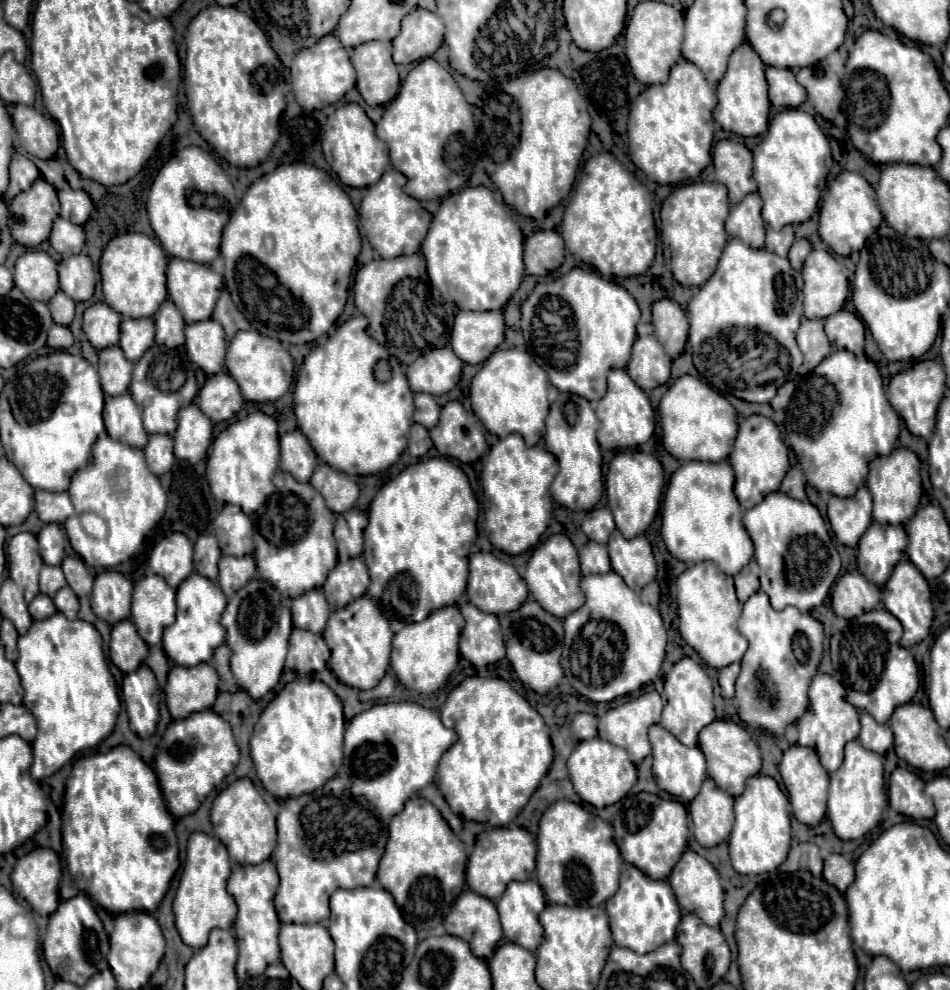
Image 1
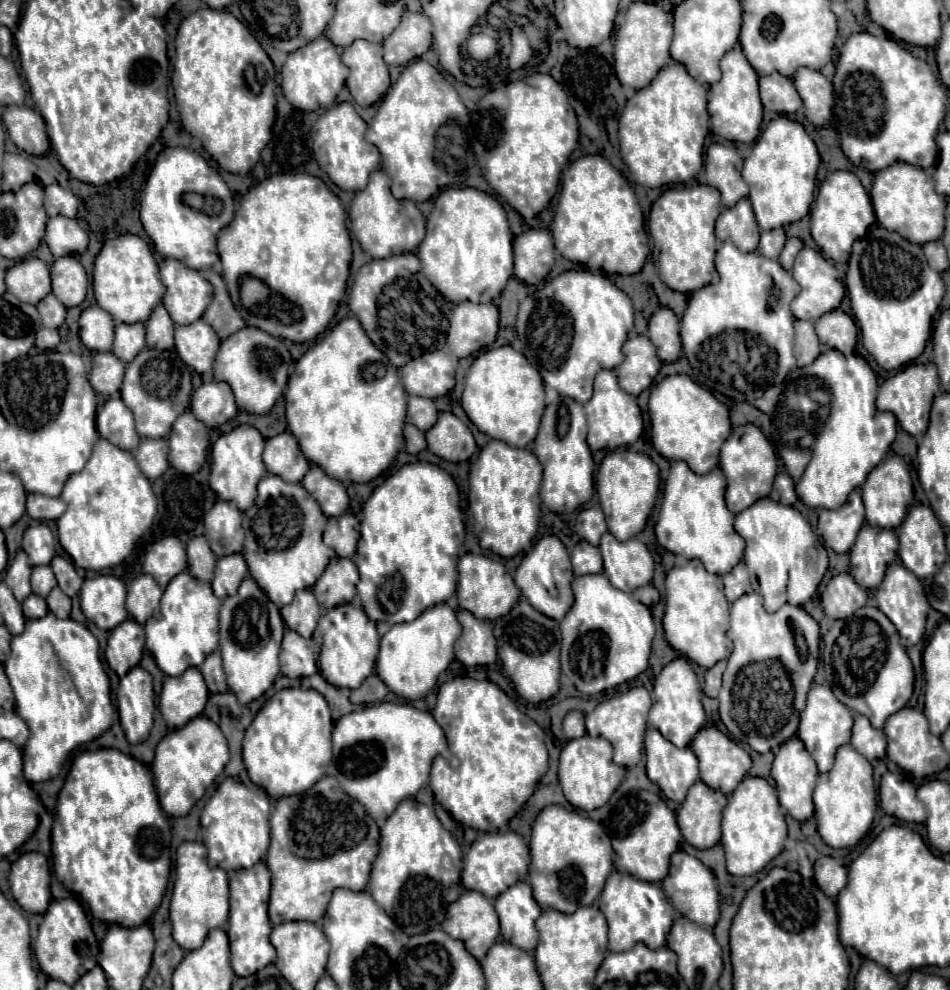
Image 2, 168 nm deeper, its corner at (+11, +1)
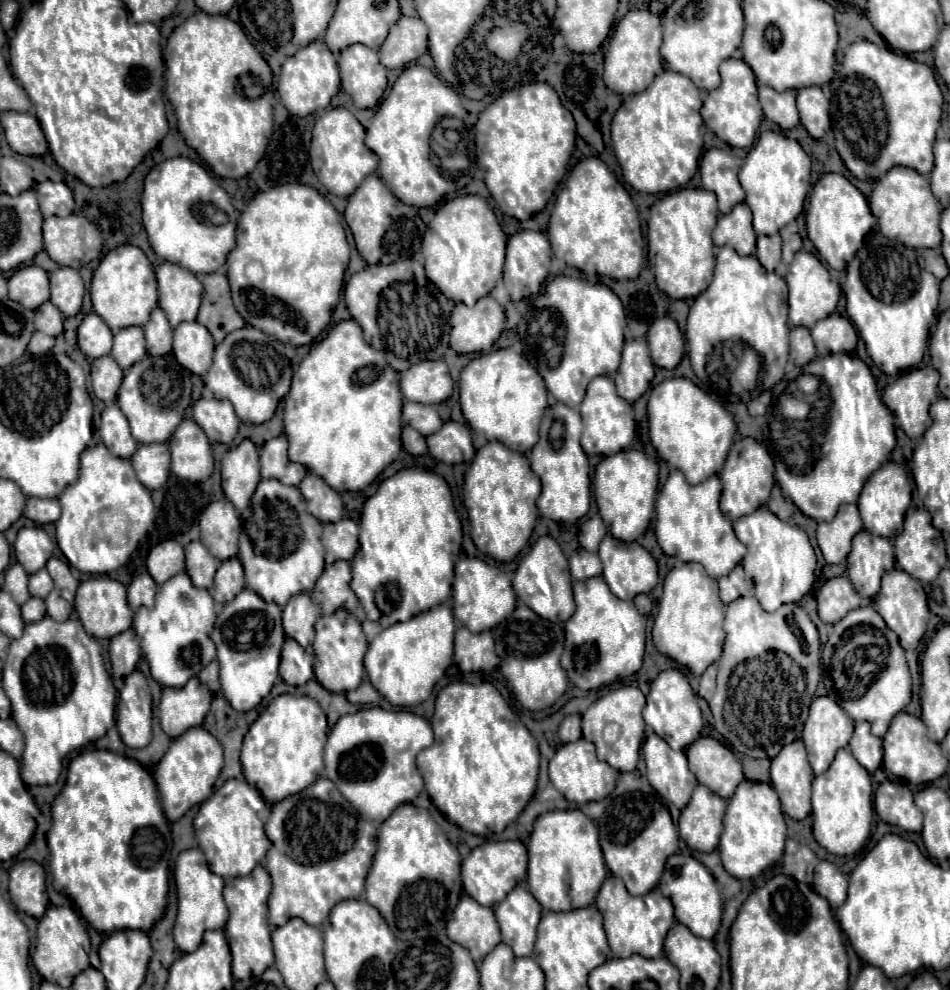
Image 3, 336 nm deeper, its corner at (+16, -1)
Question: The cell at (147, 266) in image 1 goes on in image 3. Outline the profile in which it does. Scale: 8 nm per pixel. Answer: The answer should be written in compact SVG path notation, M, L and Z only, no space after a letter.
M120 245L108 251L94 271L90 295L94 311L106 321L112 331L148 323L150 311L156 307L158 301L158 291L154 269L142 249L134 245Z

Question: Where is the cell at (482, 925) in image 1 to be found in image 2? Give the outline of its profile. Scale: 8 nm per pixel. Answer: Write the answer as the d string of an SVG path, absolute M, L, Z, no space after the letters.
M463 891L457 903L449 905L441 927L447 935L453 935L453 939L461 939L465 949L477 959L481 959L499 937L495 907L477 891Z

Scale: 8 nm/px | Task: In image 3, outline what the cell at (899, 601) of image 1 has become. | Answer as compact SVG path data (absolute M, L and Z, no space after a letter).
M894 569L894 571L886 573L882 577L882 589L880 589L878 597L874 599L874 609L882 615L886 625L892 631L898 633L900 645L906 651L914 651L918 647L920 639L926 633L926 623L928 623L928 617L930 617L926 593L924 593L920 581L916 581L914 577L908 577L908 573L904 573L902 569Z

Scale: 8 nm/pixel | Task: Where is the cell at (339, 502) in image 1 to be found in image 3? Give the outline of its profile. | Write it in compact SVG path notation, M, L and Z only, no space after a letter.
M308 473L304 481L298 485L302 491L302 497L306 499L306 509L322 523L336 523L344 515L344 503L342 497L328 487L318 475Z

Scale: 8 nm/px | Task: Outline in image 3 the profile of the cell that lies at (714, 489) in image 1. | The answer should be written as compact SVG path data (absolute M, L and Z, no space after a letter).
M672 471L656 501L656 537L666 555L700 563L714 579L728 575L744 557L746 549L732 531L732 521L718 509L722 483L714 475L700 485L686 483L680 471Z

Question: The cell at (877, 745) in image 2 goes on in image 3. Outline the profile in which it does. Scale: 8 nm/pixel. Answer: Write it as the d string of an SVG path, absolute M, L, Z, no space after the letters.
M868 723L856 725L850 739L850 751L860 761L860 765L868 769L868 773L874 773L882 765L882 739L870 733Z

